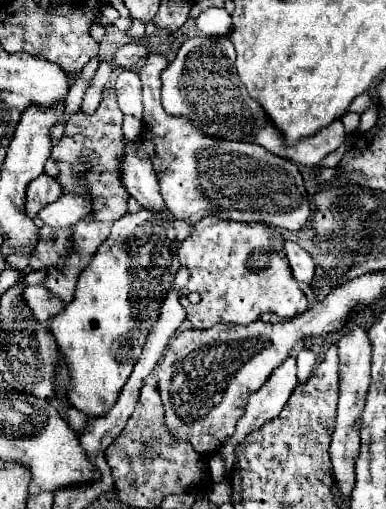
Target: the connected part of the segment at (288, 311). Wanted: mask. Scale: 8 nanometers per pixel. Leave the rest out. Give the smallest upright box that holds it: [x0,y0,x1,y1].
[178,218,308,328]

